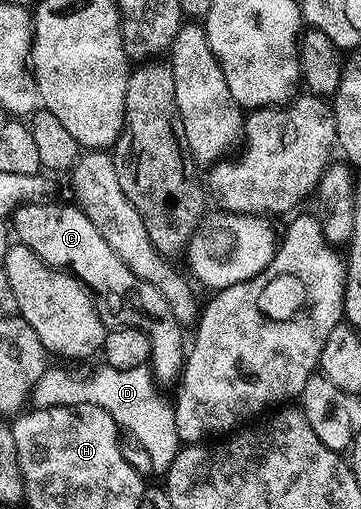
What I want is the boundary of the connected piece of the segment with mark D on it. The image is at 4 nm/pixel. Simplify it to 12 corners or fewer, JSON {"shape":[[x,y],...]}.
{"shape":[[48,366],[36,408],[103,407],[163,475],[181,442],[152,370]]}

